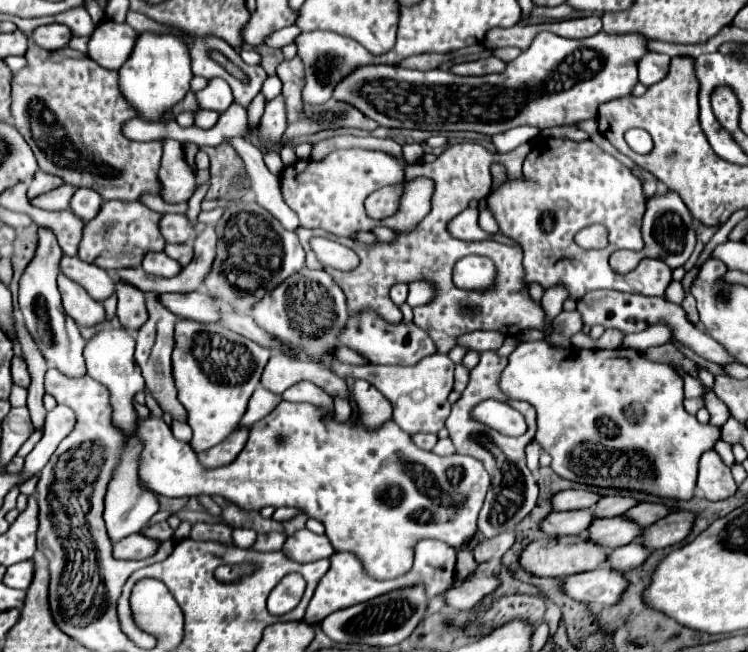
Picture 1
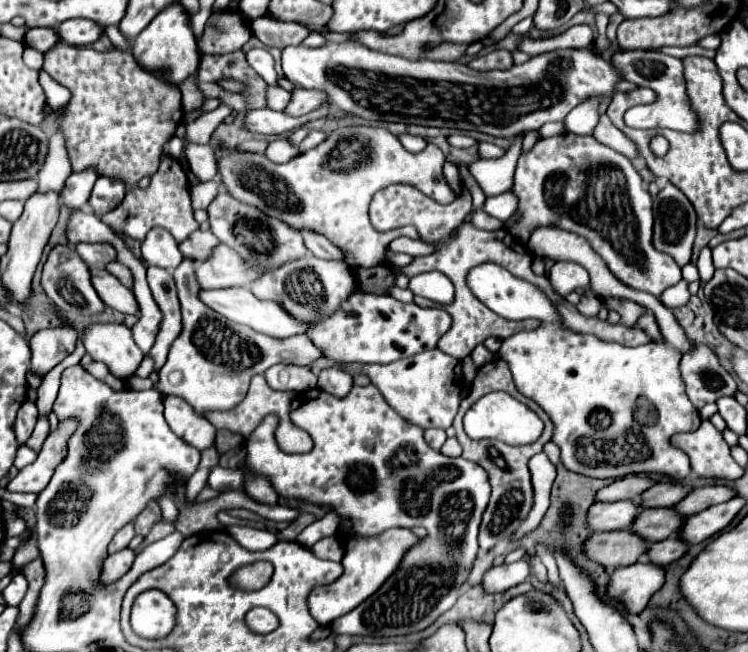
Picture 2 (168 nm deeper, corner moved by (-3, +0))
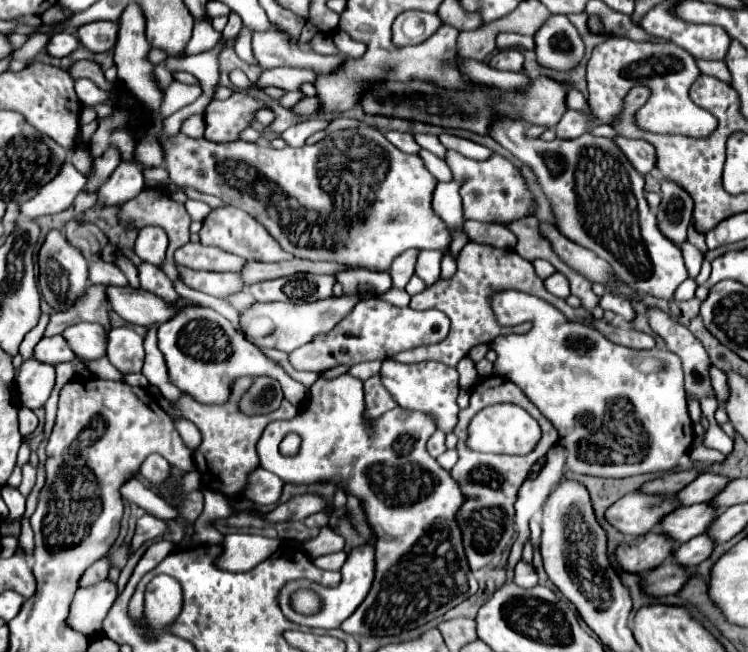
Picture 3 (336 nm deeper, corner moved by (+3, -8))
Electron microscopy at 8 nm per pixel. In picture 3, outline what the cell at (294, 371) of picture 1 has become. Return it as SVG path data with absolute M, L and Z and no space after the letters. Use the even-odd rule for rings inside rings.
M254 377L252 387L242 395L240 399L240 411L246 415L258 415L258 413L270 413L278 409L278 403L282 401L282 391L278 381L272 377Z

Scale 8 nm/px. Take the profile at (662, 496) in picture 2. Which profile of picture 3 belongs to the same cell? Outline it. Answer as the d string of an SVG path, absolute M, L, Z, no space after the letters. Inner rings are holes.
M702 473L696 481L692 481L690 485L686 485L680 491L680 501L682 505L694 505L694 503L702 503L702 501L712 501L714 495L718 495L726 485L728 485L728 477L724 475L716 475L716 473Z

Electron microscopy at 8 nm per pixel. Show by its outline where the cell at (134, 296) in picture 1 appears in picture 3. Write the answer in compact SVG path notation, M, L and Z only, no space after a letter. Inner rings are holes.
M94 261L88 265L88 279L90 283L100 283L100 285L128 285L124 273L114 265L106 261Z

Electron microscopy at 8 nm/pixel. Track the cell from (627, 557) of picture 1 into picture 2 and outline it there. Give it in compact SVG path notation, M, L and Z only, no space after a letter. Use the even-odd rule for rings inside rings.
M668 537L664 541L658 541L658 543L650 543L648 545L648 551L646 551L646 557L650 563L656 563L656 565L668 565L672 561L676 561L678 557L682 557L686 551L684 543L674 537Z

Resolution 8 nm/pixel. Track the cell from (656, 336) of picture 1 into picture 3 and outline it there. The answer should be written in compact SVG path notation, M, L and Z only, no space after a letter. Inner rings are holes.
M686 279L674 293L674 299L680 299L680 301L686 301L690 297L694 297L694 291L696 291L696 281L694 279Z

